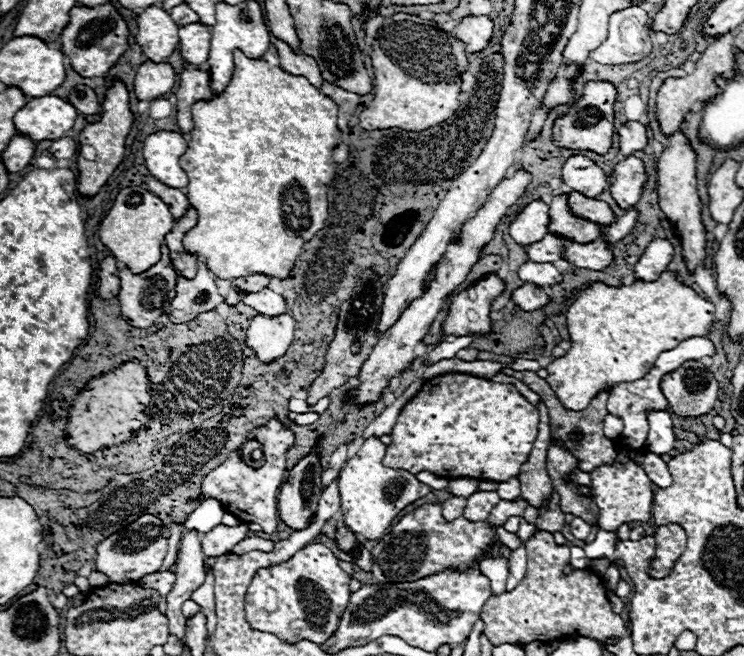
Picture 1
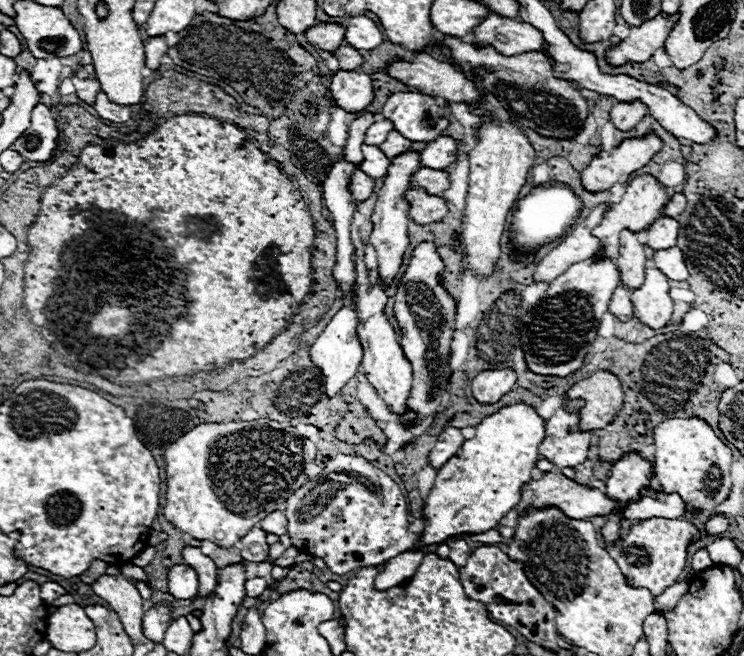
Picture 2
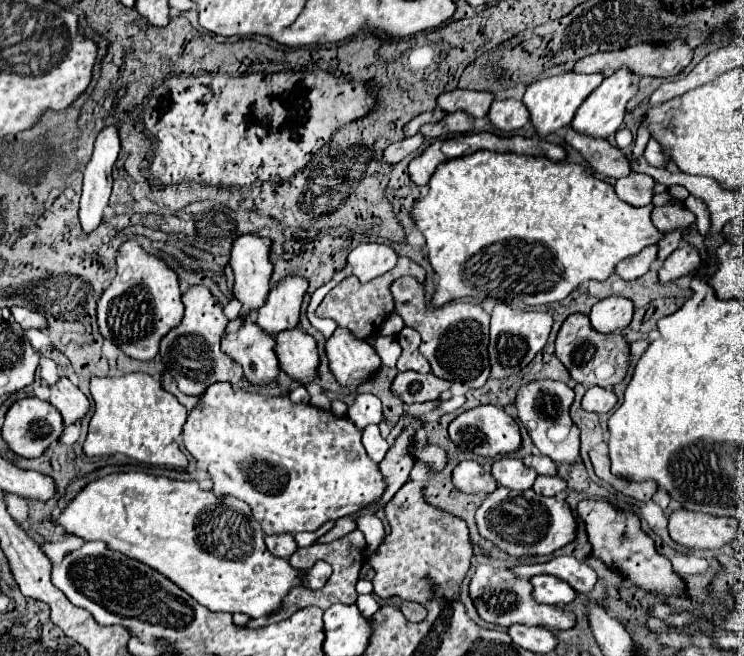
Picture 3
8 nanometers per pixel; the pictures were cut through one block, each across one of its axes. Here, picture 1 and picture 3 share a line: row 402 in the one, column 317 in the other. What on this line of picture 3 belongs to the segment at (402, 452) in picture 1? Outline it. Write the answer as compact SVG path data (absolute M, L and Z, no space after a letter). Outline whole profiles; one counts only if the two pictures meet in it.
M216 382L214 386L210 386L198 400L198 404L194 406L194 410L188 414L188 420L184 424L184 430L182 430L182 440L184 440L184 446L186 450L200 462L206 466L212 482L214 482L214 494L216 496L222 496L222 494L230 494L230 496L236 496L244 502L248 502L252 506L252 512L254 512L254 518L262 524L264 532L270 536L270 534L296 534L296 532L316 532L324 522L328 520L338 520L338 518L344 518L344 516L350 516L370 504L374 504L376 500L382 498L384 490L386 490L386 482L378 470L378 464L366 454L362 442L362 430L356 430L354 422L350 422L348 416L338 416L334 414L332 410L322 410L322 408L316 408L312 404L294 404L290 402L288 396L264 396L264 394L258 394L258 392L248 392L248 390L234 390L230 386L230 382Z

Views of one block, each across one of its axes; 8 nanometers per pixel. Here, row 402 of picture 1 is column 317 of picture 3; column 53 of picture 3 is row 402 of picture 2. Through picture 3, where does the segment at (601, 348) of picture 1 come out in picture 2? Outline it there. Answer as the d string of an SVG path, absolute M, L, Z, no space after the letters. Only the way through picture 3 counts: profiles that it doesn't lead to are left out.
M518 402L512 406L502 408L500 412L486 416L476 426L476 436L472 440L466 440L462 444L462 450L454 460L448 460L446 466L442 466L436 474L434 486L430 494L426 496L426 506L422 508L422 516L426 518L426 526L422 530L420 542L440 544L446 542L446 538L462 536L462 534L482 534L486 530L492 530L498 526L498 522L520 502L520 486L526 484L532 476L532 468L536 466L538 446L544 440L544 420L536 414L534 408Z

